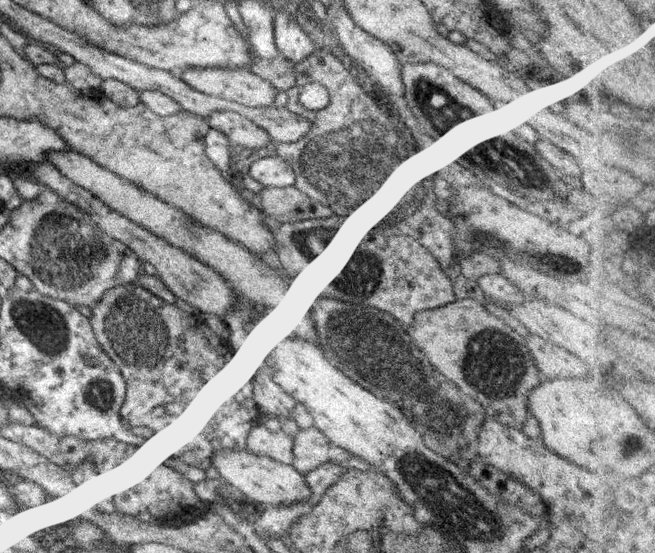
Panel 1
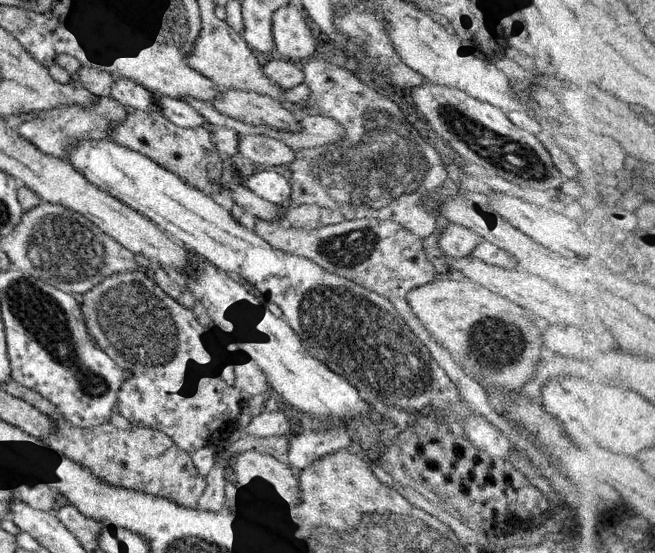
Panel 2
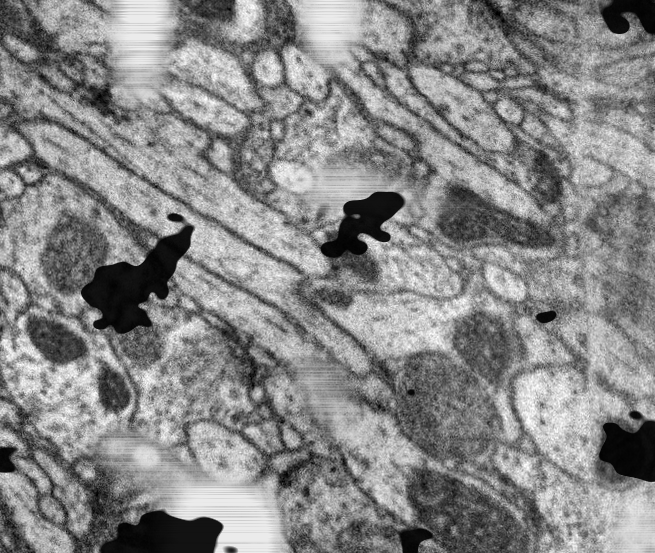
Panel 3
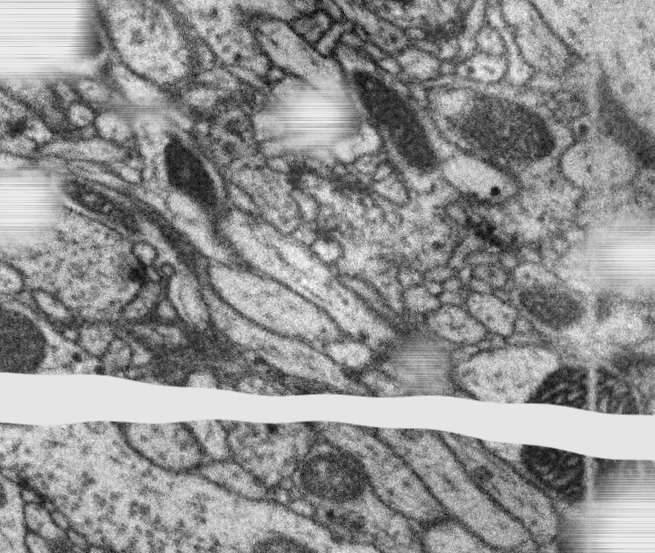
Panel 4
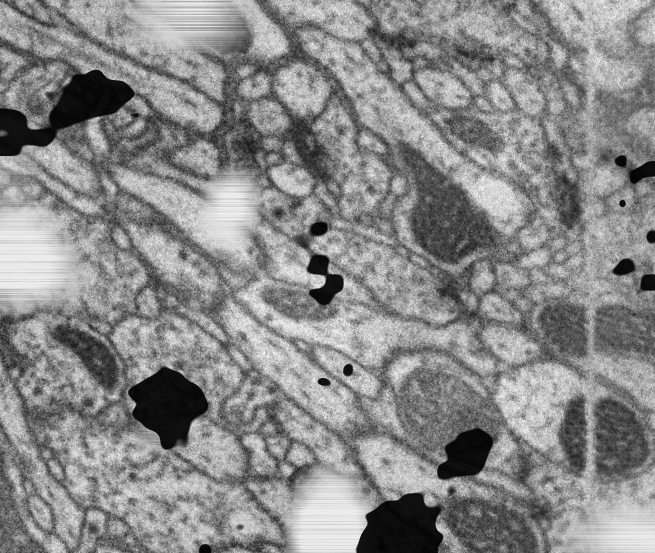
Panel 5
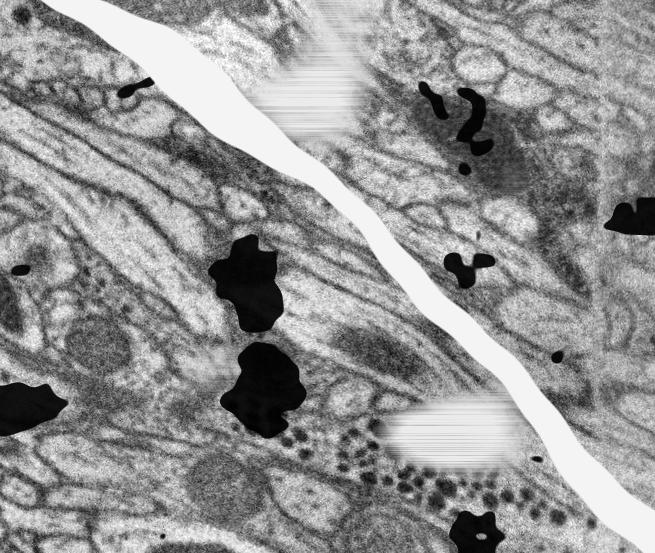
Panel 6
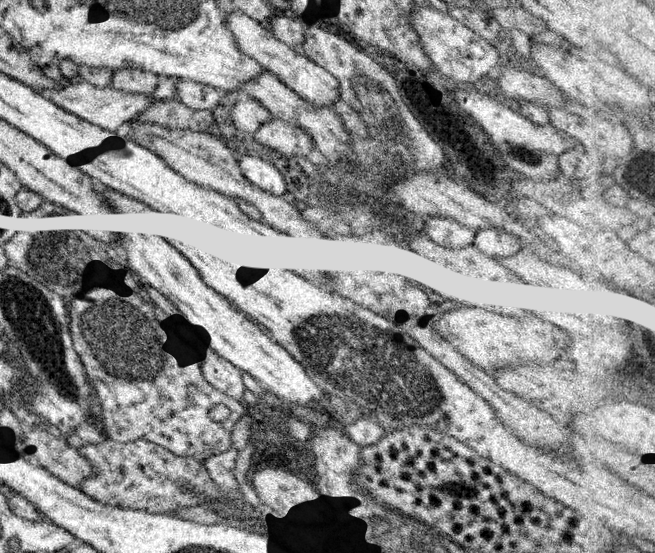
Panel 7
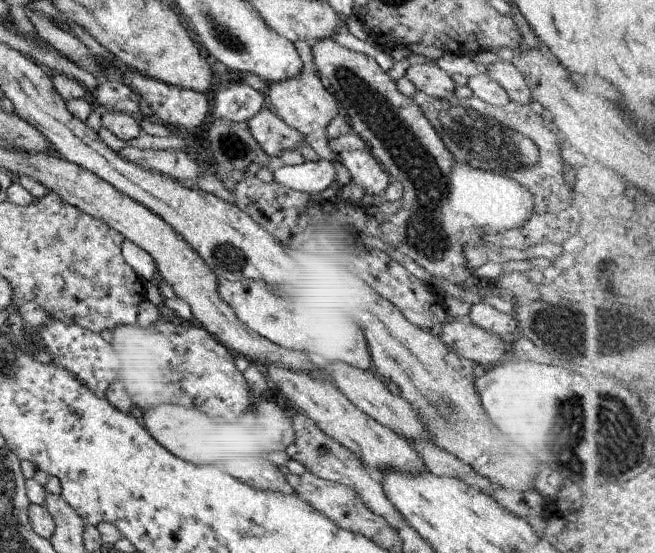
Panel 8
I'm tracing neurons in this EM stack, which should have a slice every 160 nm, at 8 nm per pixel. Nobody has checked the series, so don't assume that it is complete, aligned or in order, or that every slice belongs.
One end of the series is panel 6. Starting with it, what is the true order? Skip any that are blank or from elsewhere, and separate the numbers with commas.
6, 7, 2, 1, 3, 5, 8, 4

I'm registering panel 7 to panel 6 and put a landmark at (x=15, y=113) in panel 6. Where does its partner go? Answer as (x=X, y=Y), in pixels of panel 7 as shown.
(x=29, y=100)

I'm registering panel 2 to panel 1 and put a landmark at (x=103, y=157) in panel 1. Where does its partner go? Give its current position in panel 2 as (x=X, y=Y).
(x=109, y=163)

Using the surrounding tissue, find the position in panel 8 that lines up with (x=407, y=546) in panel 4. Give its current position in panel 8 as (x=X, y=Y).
(x=408, y=531)

